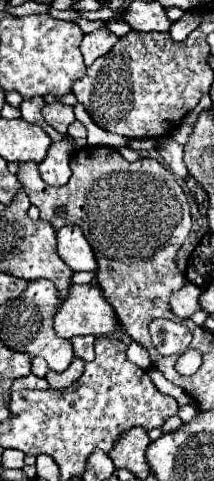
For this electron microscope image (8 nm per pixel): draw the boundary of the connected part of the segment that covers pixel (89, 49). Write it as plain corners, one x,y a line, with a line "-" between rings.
94,31
94,33
86,33
82,43
80,43
80,51
84,55
84,63
86,67
90,67
98,57
106,55
114,45
116,45
118,37
112,31

